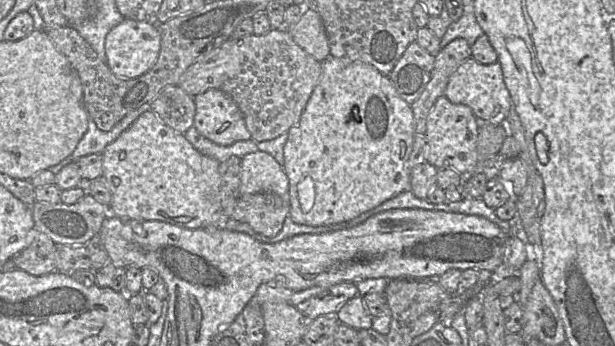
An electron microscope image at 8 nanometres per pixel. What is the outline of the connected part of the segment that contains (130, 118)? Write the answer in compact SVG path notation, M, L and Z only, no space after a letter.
M149 103L125 115L110 131L100 130L94 120L88 116L88 128L73 153L55 166L49 168L53 174L57 174L69 163L89 154L102 153L104 149L114 142L125 130L127 130L143 113L151 110Z

